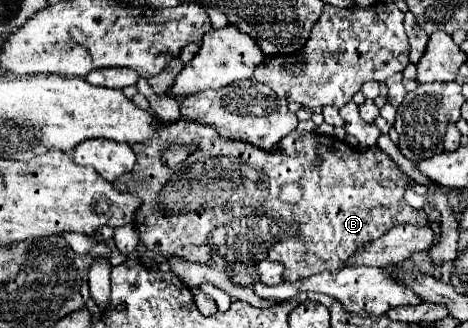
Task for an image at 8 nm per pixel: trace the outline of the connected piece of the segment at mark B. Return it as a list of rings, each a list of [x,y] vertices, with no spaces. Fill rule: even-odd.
[[[185,119],[175,123],[159,123],[157,133],[149,141],[133,145],[137,163],[129,173],[129,181],[149,181],[149,189],[159,191],[159,199],[145,199],[143,209],[139,209],[135,217],[141,245],[145,245],[149,251],[183,257],[187,261],[217,267],[223,271],[239,265],[253,267],[263,259],[281,261],[285,265],[285,281],[299,281],[325,269],[335,271],[343,267],[343,263],[359,247],[379,239],[395,225],[411,223],[423,227],[427,223],[425,211],[413,209],[405,203],[403,195],[409,189],[409,179],[383,151],[357,151],[341,139],[307,131],[291,131],[281,141],[281,147],[283,151],[263,153],[263,149],[249,143],[225,139],[207,125],[191,123]],[[187,143],[199,145],[201,149],[175,169],[163,167],[163,147]],[[317,157],[321,157],[319,165],[315,165]],[[285,183],[297,183],[303,187],[305,195],[297,205],[287,205],[277,199],[279,189]]]

